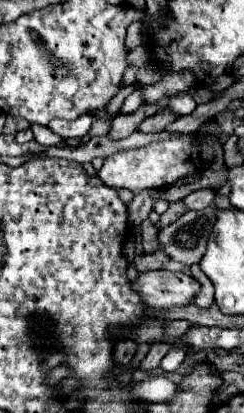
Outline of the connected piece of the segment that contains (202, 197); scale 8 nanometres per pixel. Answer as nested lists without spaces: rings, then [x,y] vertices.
[[[199,189],[199,191],[193,191],[191,195],[187,195],[183,201],[187,203],[189,209],[205,209],[209,205],[213,205],[213,199],[215,199],[215,191],[213,189]]]

